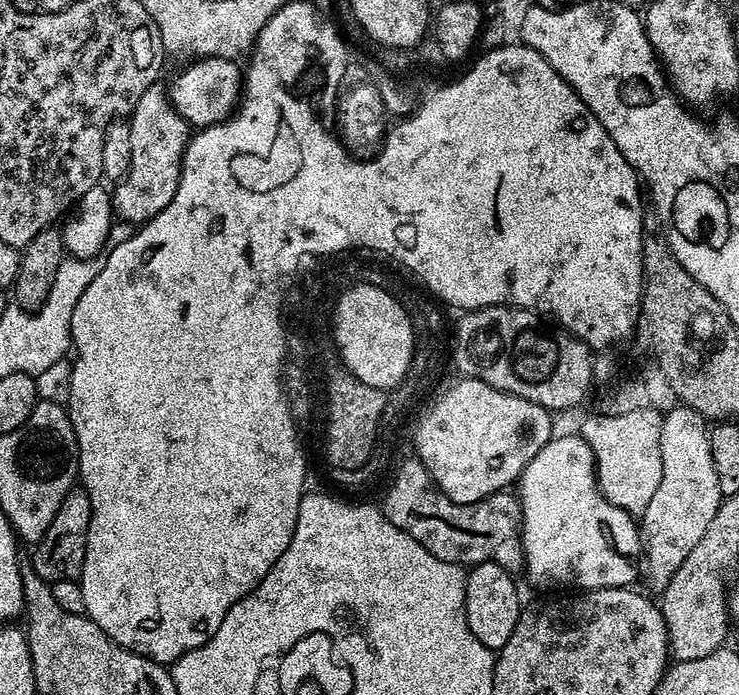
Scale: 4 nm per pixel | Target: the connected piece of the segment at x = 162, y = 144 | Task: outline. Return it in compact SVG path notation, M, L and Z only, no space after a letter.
M159 83L151 84L146 94L138 98L138 106L134 106L130 117L128 174L112 192L112 198L118 198L115 215L121 221L137 226L147 224L162 210L166 210L166 206L170 206L180 185L180 165L184 162L184 152L190 139L189 124L176 113L167 91L160 87Z

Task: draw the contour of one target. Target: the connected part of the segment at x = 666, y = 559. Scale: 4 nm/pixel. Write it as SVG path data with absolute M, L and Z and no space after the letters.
M675 407L663 413L664 421L660 427L662 482L658 482L658 490L654 490L654 498L650 498L650 506L646 506L642 514L642 552L646 557L646 564L648 560L648 584L656 594L663 593L668 587L670 578L678 570L678 566L682 566L690 550L698 546L698 538L702 538L710 522L714 522L714 514L720 509L722 499L710 448L710 428L705 417L701 416L695 408Z

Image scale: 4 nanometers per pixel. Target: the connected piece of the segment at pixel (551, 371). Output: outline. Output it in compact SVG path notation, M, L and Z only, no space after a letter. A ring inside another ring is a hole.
M474 308L461 316L452 336L452 360L461 377L481 380L499 392L526 398L556 414L563 408L578 407L587 398L594 383L594 356L577 336L559 326L551 332L537 313L526 308Z

